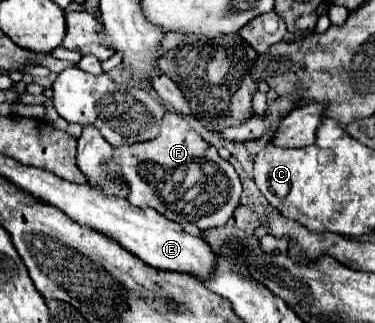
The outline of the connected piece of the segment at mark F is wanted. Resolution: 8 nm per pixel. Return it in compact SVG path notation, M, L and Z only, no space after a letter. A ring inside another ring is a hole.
M168 112L162 118L162 128L160 134L154 140L148 142L136 142L136 144L122 144L114 146L114 156L112 162L120 168L120 178L128 184L128 200L136 206L148 206L154 208L158 214L166 216L168 220L174 220L178 224L196 224L200 230L208 228L218 228L224 226L234 210L240 204L240 194L242 194L242 184L232 168L232 164L216 152L212 144L202 140L202 136L188 124L186 118Z

